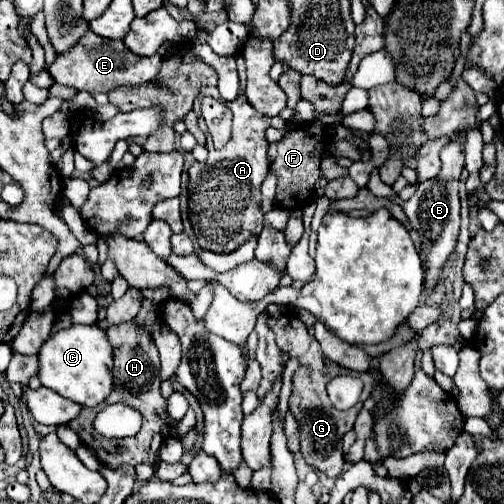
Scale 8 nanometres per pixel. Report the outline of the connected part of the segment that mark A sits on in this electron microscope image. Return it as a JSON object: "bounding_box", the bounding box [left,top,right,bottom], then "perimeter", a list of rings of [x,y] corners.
{"bounding_box":[188,56,270,254],"perimeter":[[[236,56],[238,62],[238,74],[240,74],[240,92],[238,98],[228,102],[230,110],[234,112],[234,128],[230,142],[218,150],[213,145],[211,135],[207,130],[205,121],[201,114],[201,100],[204,96],[220,99],[220,93],[215,86],[202,88],[200,98],[194,100],[192,111],[197,115],[199,128],[207,135],[206,148],[208,158],[206,166],[212,170],[188,170],[188,214],[192,222],[194,236],[198,238],[200,248],[224,254],[234,252],[244,242],[248,242],[252,236],[258,236],[262,232],[262,194],[260,184],[264,182],[268,170],[270,170],[270,156],[268,156],[268,142],[264,138],[266,128],[270,126],[270,118],[258,114],[246,100],[244,100],[244,84],[246,84],[246,66],[244,58]]]}

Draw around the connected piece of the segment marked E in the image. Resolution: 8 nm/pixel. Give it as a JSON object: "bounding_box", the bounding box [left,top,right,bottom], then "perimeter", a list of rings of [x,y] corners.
{"bounding_box":[48,32,162,94],"perimeter":[[[88,32],[88,36],[84,36],[84,40],[76,44],[76,48],[72,48],[72,52],[66,52],[64,56],[56,56],[56,62],[50,66],[48,72],[58,84],[66,84],[66,86],[74,86],[76,90],[98,94],[98,92],[110,92],[112,88],[118,86],[138,86],[152,82],[160,72],[160,64],[162,64],[160,54],[136,56],[126,48],[122,40],[104,40],[94,32]]]}

